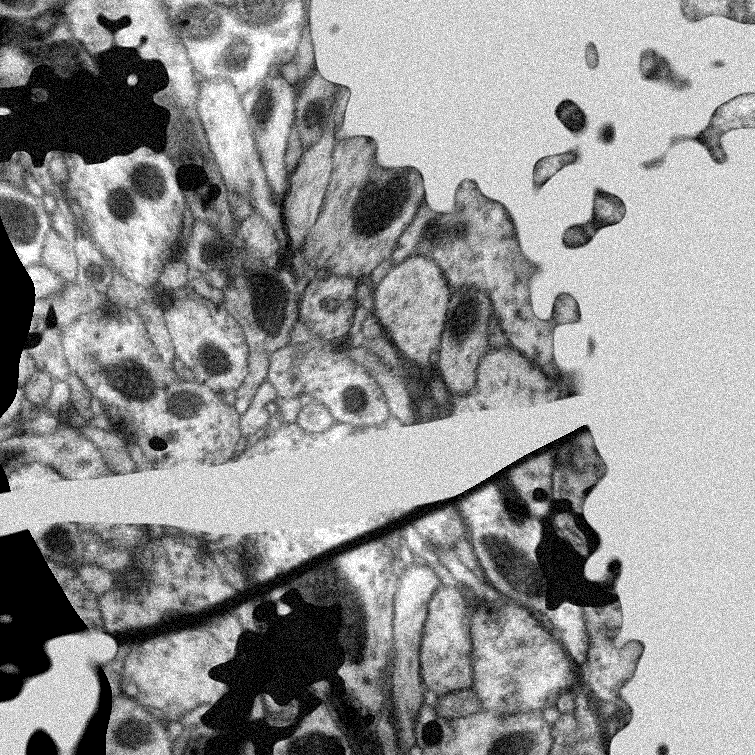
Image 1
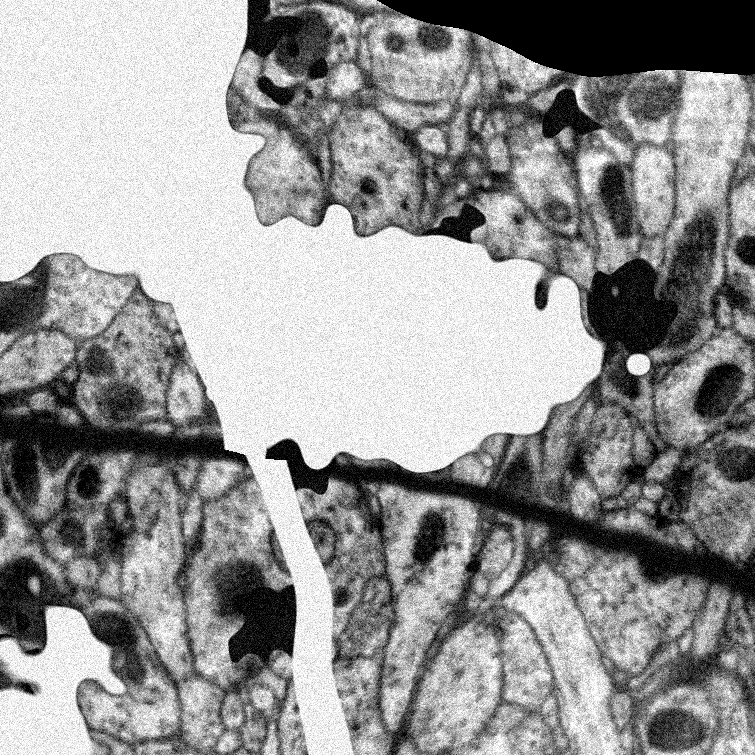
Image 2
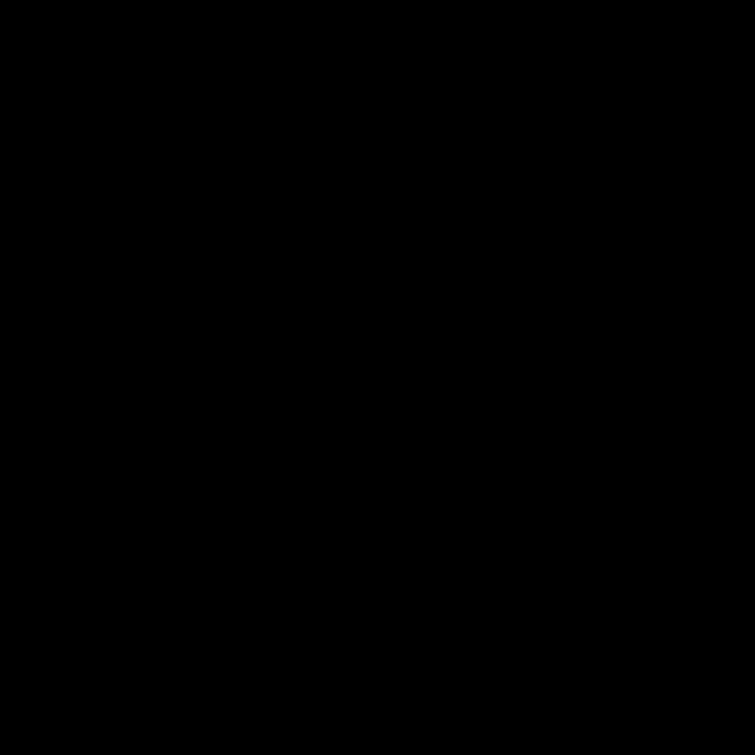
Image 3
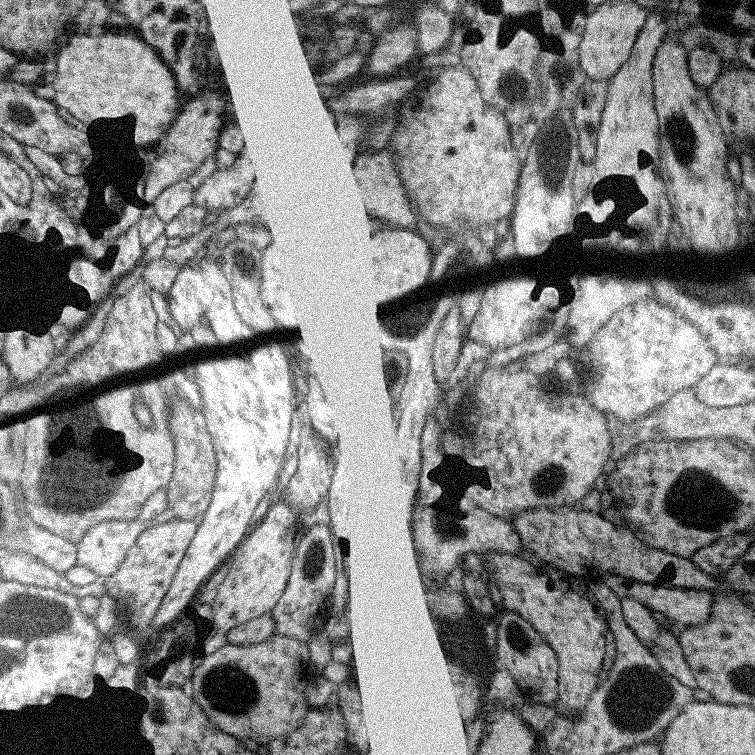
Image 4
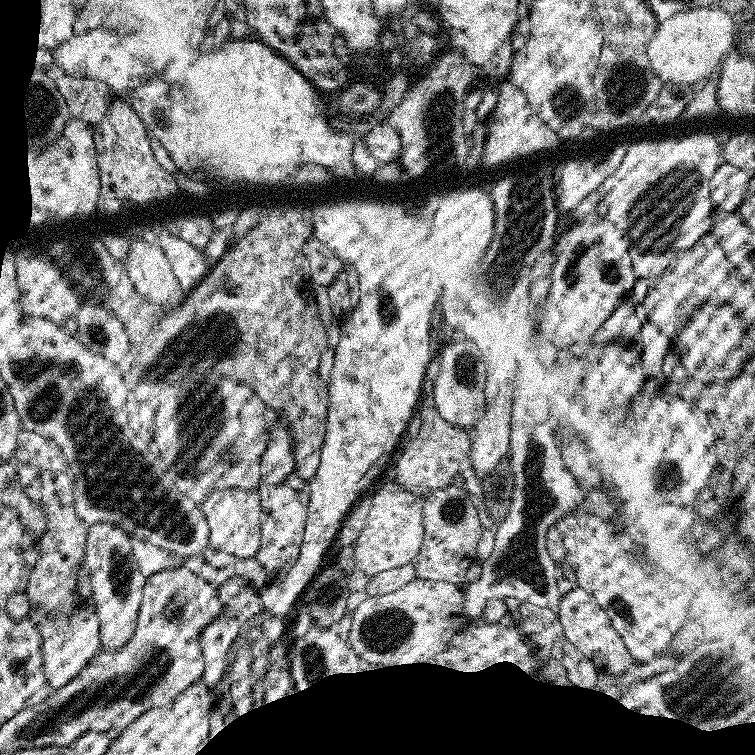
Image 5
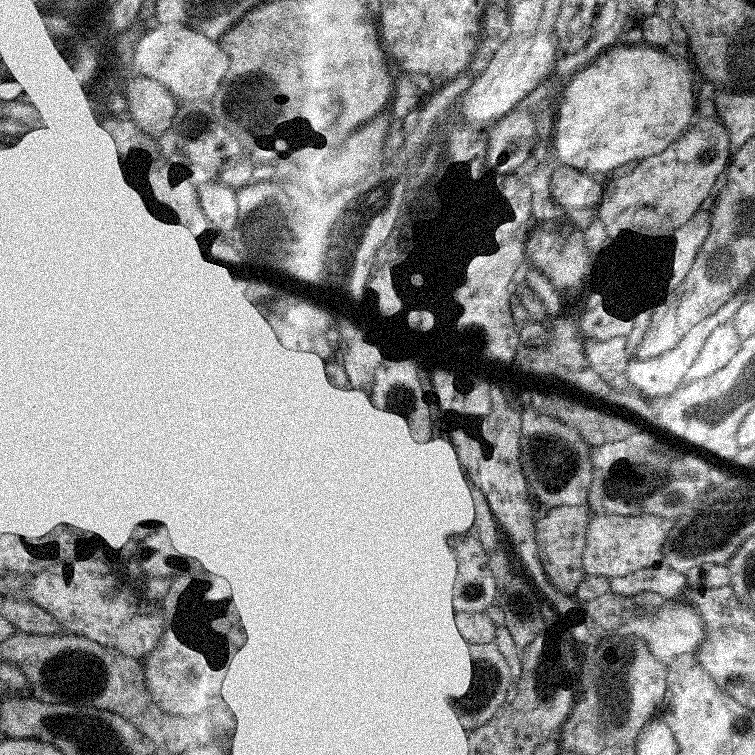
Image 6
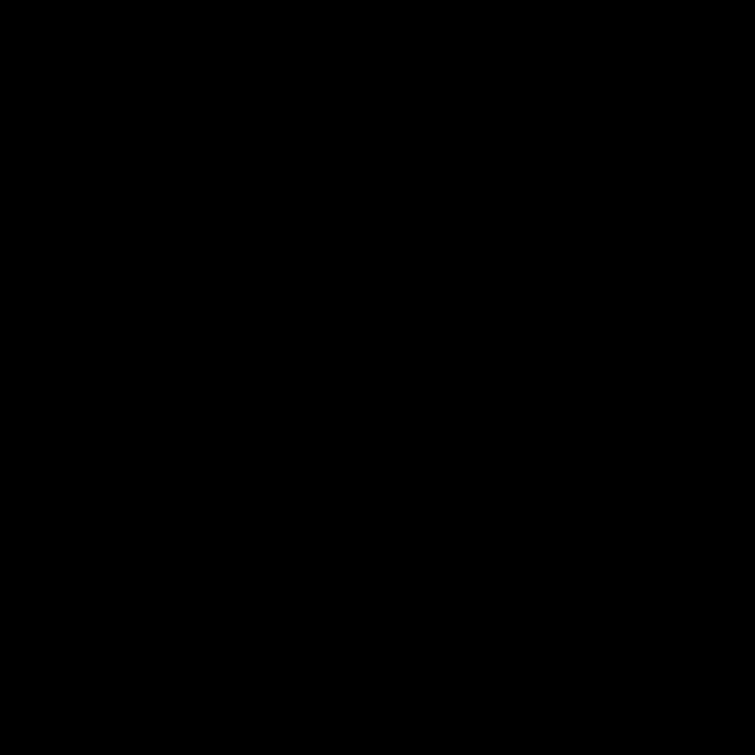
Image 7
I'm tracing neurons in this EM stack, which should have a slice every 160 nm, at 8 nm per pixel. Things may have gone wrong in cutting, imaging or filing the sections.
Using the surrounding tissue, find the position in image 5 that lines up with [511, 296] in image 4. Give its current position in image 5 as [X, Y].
[587, 287]

